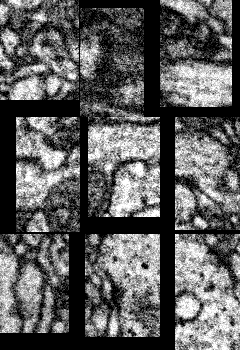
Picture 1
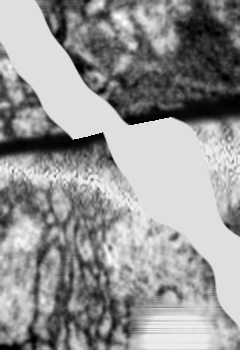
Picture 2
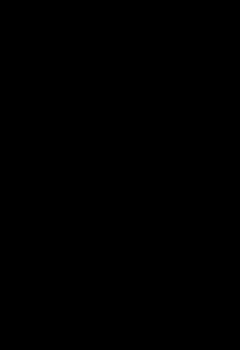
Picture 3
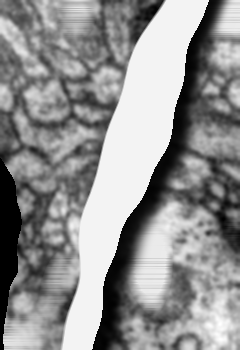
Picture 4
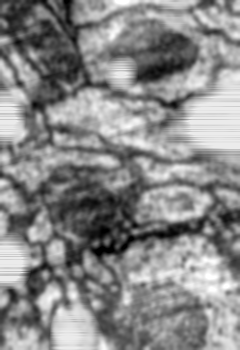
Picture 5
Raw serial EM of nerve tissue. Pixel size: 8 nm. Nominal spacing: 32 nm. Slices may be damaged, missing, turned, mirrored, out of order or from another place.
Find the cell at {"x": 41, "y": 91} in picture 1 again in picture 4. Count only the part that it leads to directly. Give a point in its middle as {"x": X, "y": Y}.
{"x": 47, "y": 103}

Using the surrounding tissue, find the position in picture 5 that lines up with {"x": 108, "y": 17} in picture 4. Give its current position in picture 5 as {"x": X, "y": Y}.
{"x": 86, "y": 42}

